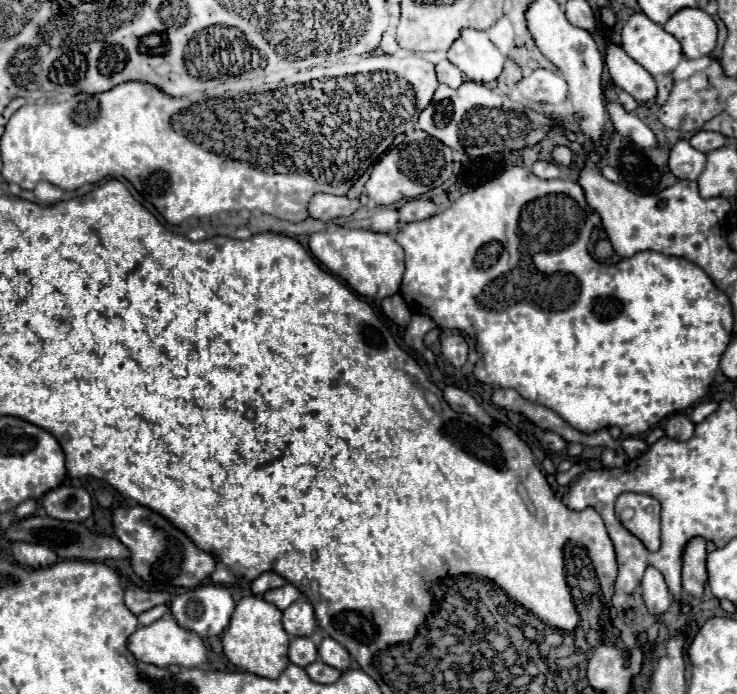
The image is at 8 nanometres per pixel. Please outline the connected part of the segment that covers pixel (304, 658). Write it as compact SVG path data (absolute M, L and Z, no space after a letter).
M292 637L290 641L290 661L298 667L308 667L318 657L316 645L310 637Z

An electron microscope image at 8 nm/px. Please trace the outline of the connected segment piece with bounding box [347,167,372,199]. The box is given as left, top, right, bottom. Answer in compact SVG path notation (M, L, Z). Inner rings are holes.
M369 167L366 172L358 179L358 181L351 187L350 191L348 192L348 198L356 199L359 198L360 195L364 192L364 187L369 179L370 173L372 171L372 167Z

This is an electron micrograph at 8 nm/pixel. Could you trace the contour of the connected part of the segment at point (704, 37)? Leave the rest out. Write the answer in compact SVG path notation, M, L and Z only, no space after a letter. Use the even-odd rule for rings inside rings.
M684 9L672 15L664 25L666 31L672 31L676 39L680 39L684 47L684 55L688 59L698 59L710 55L716 47L716 23L714 19L702 9Z

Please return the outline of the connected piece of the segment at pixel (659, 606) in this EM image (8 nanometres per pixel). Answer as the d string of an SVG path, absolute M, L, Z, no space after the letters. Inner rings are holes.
M648 567L642 577L642 599L652 615L664 615L672 603L672 595L666 587L664 577L654 567Z

